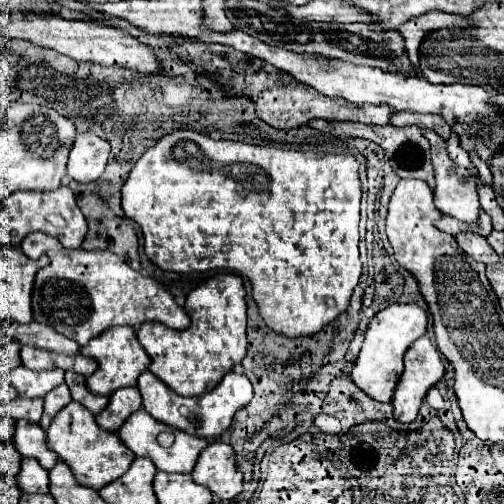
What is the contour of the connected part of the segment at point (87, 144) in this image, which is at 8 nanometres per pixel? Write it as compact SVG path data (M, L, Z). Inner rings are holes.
M93 133L77 135L71 153L67 173L79 183L91 183L101 177L109 159L109 143Z

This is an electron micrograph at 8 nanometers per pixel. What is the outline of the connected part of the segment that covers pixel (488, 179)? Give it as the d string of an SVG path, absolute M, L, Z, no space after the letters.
M475 151L470 152L470 160L473 165L477 168L479 173L479 178L487 185L492 185L493 176L491 175L490 169L488 164L481 160Z

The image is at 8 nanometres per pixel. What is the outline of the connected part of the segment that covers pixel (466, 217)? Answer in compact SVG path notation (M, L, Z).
M425 129L423 135L427 137L427 141L431 143L431 157L433 157L433 171L435 171L435 189L433 189L433 197L435 197L435 207L445 213L445 215L451 215L459 221L465 221L465 223L475 223L479 219L479 195L477 195L477 185L475 185L475 179L471 177L471 173L463 167L457 167L451 159L449 159L449 153L447 153L447 143L445 139L441 139L435 131L429 131Z

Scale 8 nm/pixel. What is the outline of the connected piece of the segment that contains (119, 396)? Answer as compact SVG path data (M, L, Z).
M123 387L123 389L117 389L109 397L109 405L99 415L95 415L95 421L105 431L117 431L125 423L125 419L139 409L141 409L139 389L137 387Z

